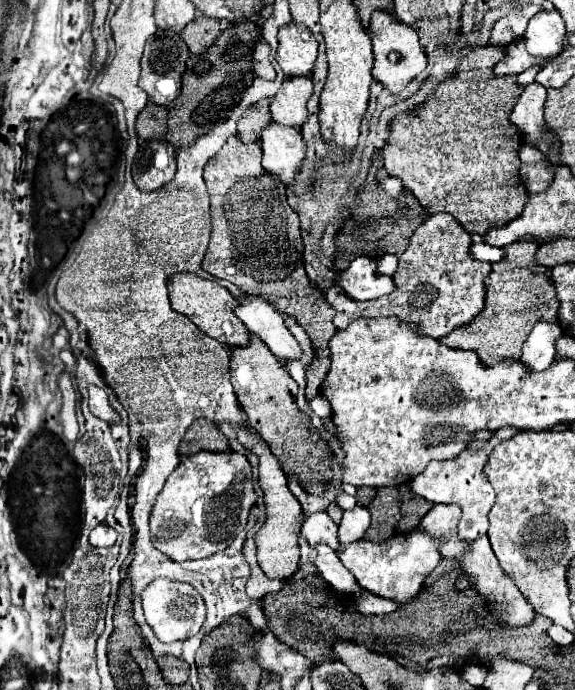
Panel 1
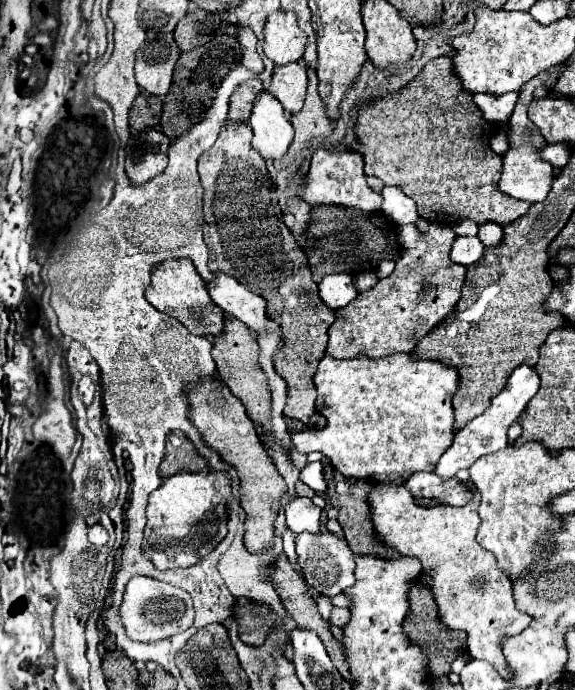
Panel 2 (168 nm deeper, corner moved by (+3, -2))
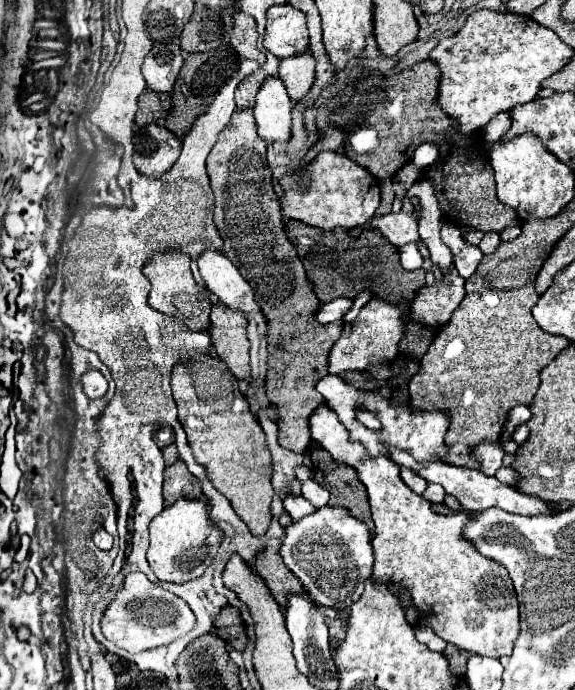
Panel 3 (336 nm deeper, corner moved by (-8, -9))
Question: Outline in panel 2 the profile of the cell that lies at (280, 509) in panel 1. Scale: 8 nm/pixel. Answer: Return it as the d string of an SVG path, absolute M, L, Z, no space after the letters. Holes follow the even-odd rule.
M218 375L200 377L200 383L190 385L184 391L188 395L188 405L190 405L188 419L192 421L194 427L198 427L202 441L210 449L214 449L220 455L222 461L230 463L238 471L238 477L240 477L240 505L246 511L246 521L244 521L244 529L246 529L246 533L244 533L244 545L246 545L246 549L250 553L260 553L262 549L270 549L270 543L272 543L272 537L274 537L274 519L278 515L280 497L286 491L286 483L280 477L280 473L276 471L272 459L268 457L268 453L266 453L266 449L264 449L258 433L256 433L256 427L254 427L252 419L246 415L246 409L242 405L242 401L236 399L230 393L230 389L224 385L224 381Z

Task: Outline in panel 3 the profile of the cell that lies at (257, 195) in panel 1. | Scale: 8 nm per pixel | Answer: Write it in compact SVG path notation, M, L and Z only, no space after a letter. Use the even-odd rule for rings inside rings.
M253 110L235 112L207 158L207 174L215 194L215 226L223 240L221 252L251 284L255 298L263 304L263 314L269 324L267 338L271 366L265 392L279 412L279 444L303 454L311 442L309 418L323 404L323 396L315 386L327 376L329 352L335 340L339 340L343 324L331 322L319 326L315 318L321 302L313 292L313 284L305 274L295 244L287 238L265 150L267 146L257 134ZM277 360L285 366L281 374L273 370Z

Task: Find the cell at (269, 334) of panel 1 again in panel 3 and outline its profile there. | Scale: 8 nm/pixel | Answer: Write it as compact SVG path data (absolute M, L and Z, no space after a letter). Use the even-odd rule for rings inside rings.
M205 250L199 256L199 272L205 280L205 286L231 310L243 314L257 314L261 306L253 300L253 290L219 250Z

